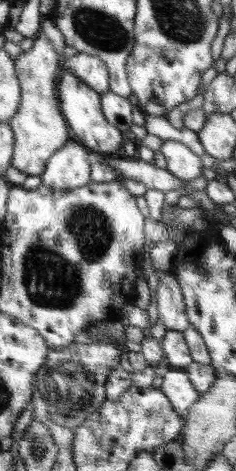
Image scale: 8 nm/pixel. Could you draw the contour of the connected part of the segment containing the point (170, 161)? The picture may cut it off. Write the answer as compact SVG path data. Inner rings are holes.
M164 140L159 152L165 156L166 169L171 174L185 180L197 178L202 174L201 157L183 143Z

